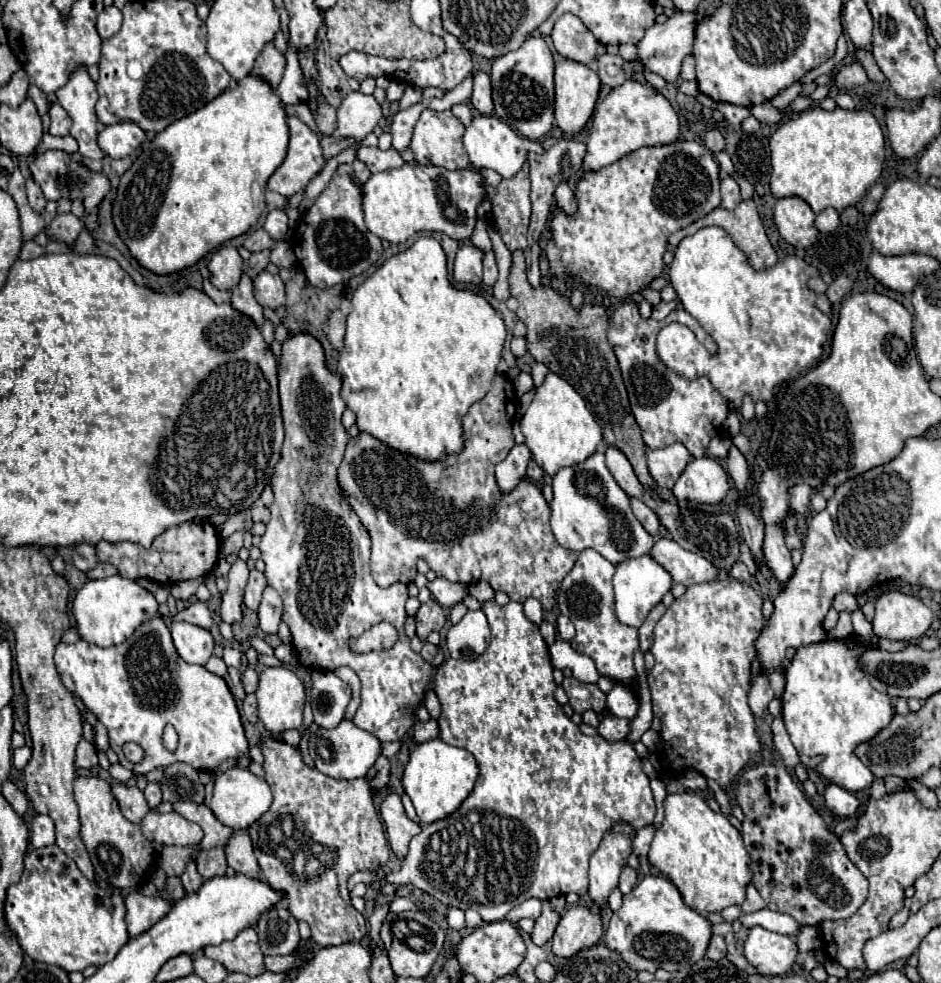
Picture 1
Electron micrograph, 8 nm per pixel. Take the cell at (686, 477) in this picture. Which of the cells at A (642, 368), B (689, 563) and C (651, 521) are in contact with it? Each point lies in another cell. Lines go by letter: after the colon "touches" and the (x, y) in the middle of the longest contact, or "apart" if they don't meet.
A: touches (699, 457)
B: apart
C: apart

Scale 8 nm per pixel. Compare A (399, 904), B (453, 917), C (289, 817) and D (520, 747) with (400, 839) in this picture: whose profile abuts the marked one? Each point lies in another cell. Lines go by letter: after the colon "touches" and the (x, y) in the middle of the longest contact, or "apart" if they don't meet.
A: apart
B: apart
C: touches (384, 829)
D: touches (410, 841)

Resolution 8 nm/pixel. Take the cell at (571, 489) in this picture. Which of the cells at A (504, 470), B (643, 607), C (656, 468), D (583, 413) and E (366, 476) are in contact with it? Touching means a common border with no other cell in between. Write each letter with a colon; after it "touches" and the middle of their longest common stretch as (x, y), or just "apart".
A: apart
B: touches (632, 558)
C: apart
D: touches (579, 462)
E: touches (554, 535)

